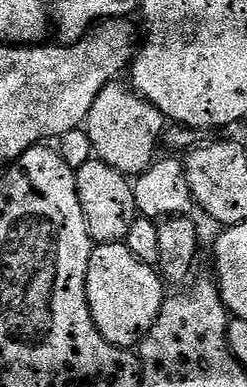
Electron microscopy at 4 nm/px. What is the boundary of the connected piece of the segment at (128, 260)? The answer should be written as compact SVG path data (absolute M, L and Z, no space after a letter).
M126 243L95 244L89 258L89 274L87 275L87 305L93 314L93 322L97 330L109 343L118 348L134 349L143 343L143 339L149 334L157 314L161 310L165 299L164 281L160 273L152 265L141 262L127 249Z

